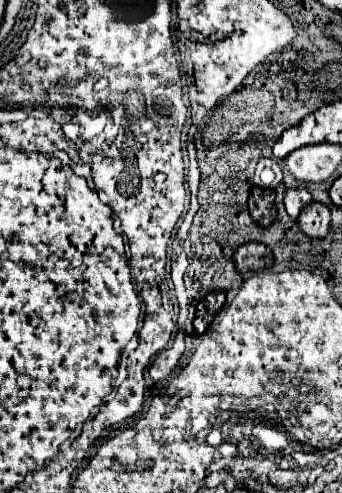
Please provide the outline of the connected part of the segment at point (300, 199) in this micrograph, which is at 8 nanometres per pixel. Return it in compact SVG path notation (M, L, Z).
M298 186L298 188L288 188L286 196L284 196L284 206L286 206L286 212L292 220L298 218L298 212L312 202L312 196L308 192L308 188L304 186Z

